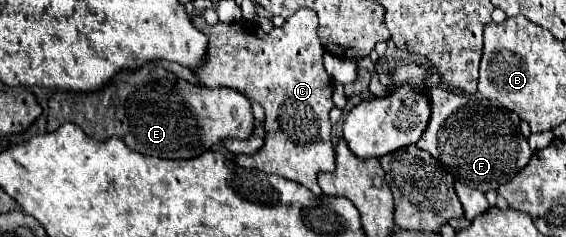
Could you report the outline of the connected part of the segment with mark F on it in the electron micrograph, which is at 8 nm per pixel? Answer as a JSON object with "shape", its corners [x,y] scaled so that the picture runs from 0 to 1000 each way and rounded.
{"shape":[[[763,363],[753,388],[763,430],[763,506],[735,616],[760,641],[802,743],[802,759],[830,793],[841,793],[848,810],[880,802],[883,776],[908,751],[936,684],[936,616],[919,557],[915,481],[887,456],[883,439],[873,439],[873,422],[862,422],[841,397],[802,397],[802,388],[781,380],[777,363]]]}

